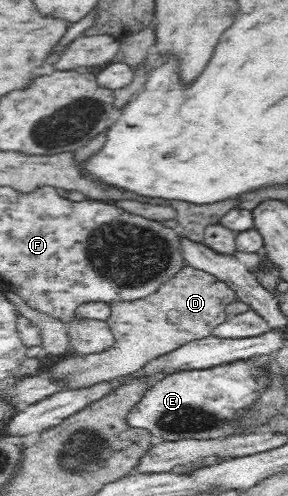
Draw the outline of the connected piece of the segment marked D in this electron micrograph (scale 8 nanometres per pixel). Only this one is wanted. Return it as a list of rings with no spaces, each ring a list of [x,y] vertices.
[[[186,266],[168,282],[162,283],[154,294],[134,302],[116,302],[109,305],[107,323],[115,338],[114,346],[104,352],[72,356],[56,363],[52,375],[64,377],[68,388],[85,387],[137,371],[145,362],[161,354],[212,335],[212,329],[228,318],[225,308],[238,300],[235,292],[215,276]]]

